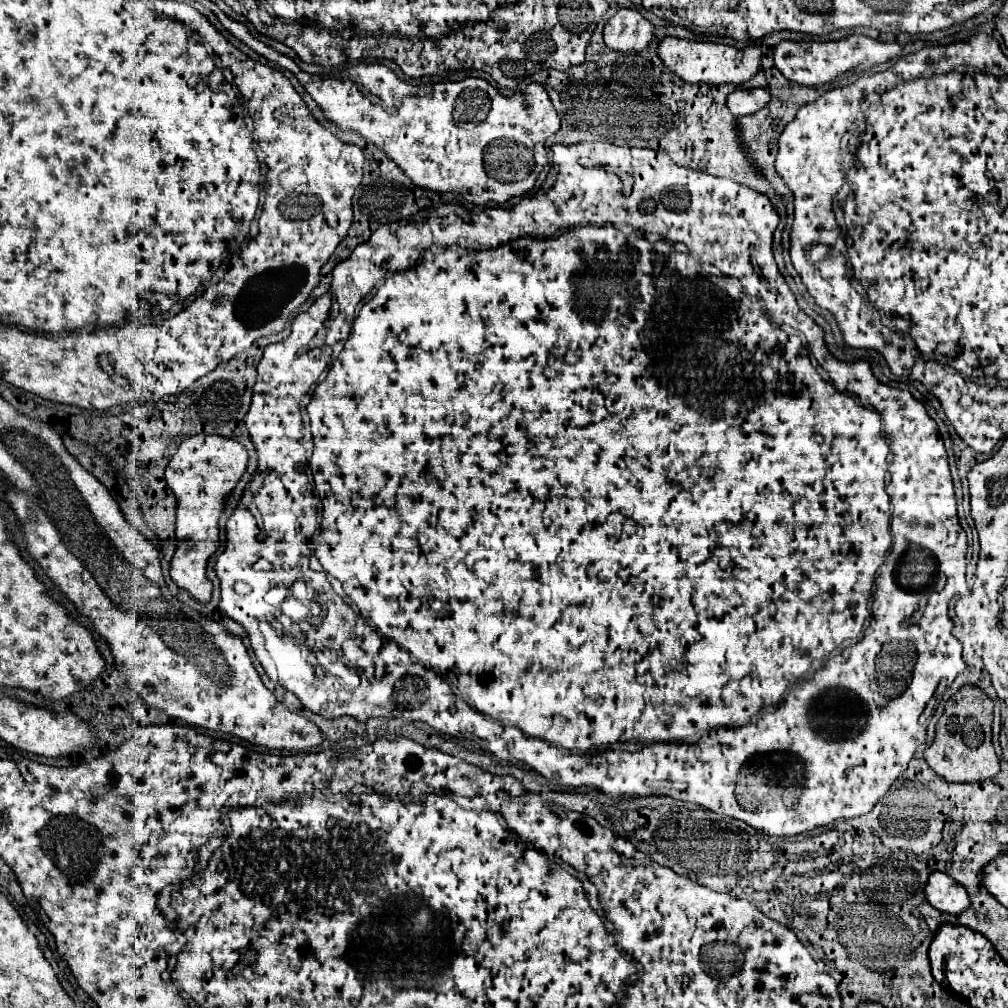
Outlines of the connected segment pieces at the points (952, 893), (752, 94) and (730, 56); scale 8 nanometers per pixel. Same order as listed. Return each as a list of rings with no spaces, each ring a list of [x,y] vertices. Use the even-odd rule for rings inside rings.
[[[934,872],[926,884],[928,902],[946,914],[962,914],[970,908],[970,896],[964,886],[944,872]]]
[[[736,88],[728,96],[728,110],[734,116],[748,116],[762,110],[770,102],[770,92],[766,88]]]
[[[662,38],[658,46],[658,54],[664,64],[678,74],[684,82],[692,84],[744,84],[752,80],[762,70],[762,50],[758,46],[726,46],[714,42],[696,42],[696,40],[680,40],[680,38]]]

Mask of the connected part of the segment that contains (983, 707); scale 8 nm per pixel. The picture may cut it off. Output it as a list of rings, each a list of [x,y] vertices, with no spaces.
[[[964,686],[948,702],[936,724],[936,738],[924,750],[928,766],[946,782],[978,782],[990,780],[1000,770],[1000,760],[992,746],[992,700],[976,686]]]

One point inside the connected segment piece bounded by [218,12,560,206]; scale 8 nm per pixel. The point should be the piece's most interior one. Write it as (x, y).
(495, 149)

